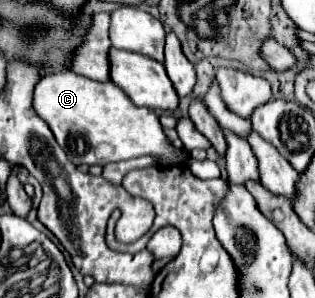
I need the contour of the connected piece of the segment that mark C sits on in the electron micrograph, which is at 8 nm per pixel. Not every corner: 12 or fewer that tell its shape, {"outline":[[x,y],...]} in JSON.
{"outline":[[72,71],[32,105],[74,165],[184,163],[156,113]]}

